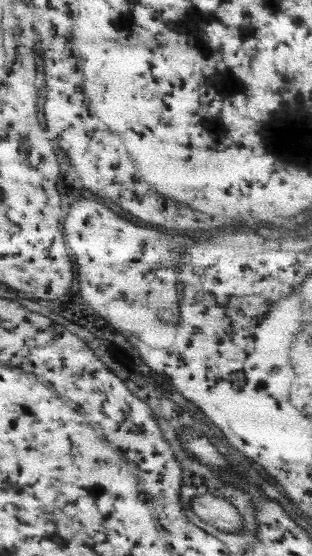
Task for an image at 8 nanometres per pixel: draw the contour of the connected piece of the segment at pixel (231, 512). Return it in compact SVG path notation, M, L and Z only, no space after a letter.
M200 495L192 501L192 511L202 517L206 523L222 529L222 531L238 531L244 527L244 521L240 517L240 511L226 501L224 497L216 495Z

